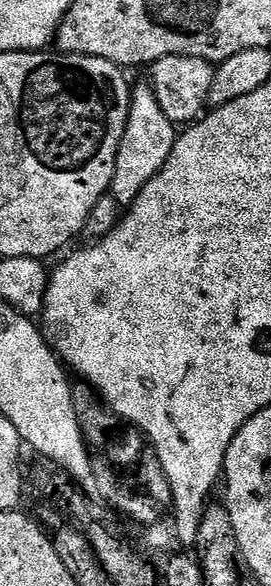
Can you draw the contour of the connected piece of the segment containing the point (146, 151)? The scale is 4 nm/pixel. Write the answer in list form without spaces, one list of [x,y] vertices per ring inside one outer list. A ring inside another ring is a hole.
[[[148,81],[132,87],[129,100],[129,123],[117,153],[117,167],[111,187],[111,196],[121,208],[132,206],[139,192],[151,184],[151,180],[167,164],[179,137],[178,127],[163,112],[159,100],[155,96],[152,85]]]

